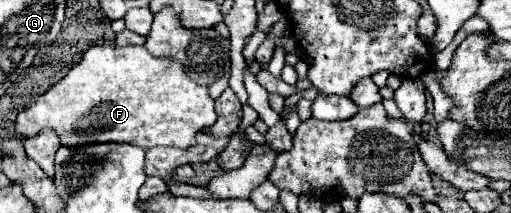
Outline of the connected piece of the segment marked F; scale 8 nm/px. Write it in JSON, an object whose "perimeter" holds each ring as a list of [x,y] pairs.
{"perimeter":[[[92,46],[84,58],[70,68],[64,80],[58,80],[36,100],[36,104],[16,116],[16,132],[24,138],[34,138],[44,128],[50,128],[58,134],[62,146],[128,142],[142,146],[144,150],[154,146],[188,148],[196,144],[196,134],[214,122],[214,100],[208,96],[208,88],[188,78],[182,64],[174,60],[168,62],[168,58],[156,58],[144,46]]]}

